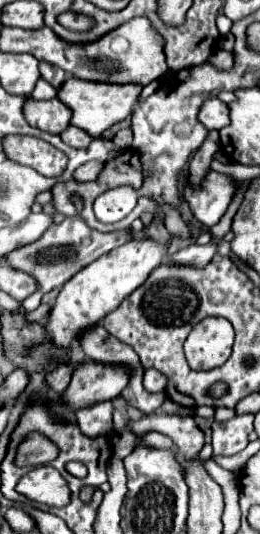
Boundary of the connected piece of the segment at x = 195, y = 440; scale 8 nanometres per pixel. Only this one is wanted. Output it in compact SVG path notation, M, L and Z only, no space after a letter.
M165 399L163 411L169 415L165 415L165 413L151 415L151 417L143 415L139 421L131 423L131 429L135 433L147 433L149 429L159 431L159 433L173 439L180 455L185 459L194 459L200 451L195 448L202 448L205 444L203 431L197 427L195 419L171 415L171 413L175 413L175 409L177 409L177 405L169 399Z

